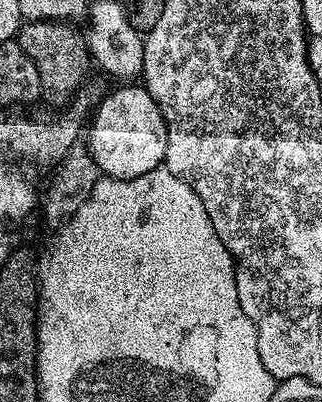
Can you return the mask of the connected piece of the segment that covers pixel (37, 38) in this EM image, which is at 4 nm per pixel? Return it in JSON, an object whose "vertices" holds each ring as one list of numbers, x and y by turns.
{"vertices":[[36,19,27,21,20,26,17,32,17,42,21,49,37,65,39,85,44,96,51,99,67,101,75,92,88,82,87,63,89,67,89,52,87,41,82,30,78,26,58,19]]}

